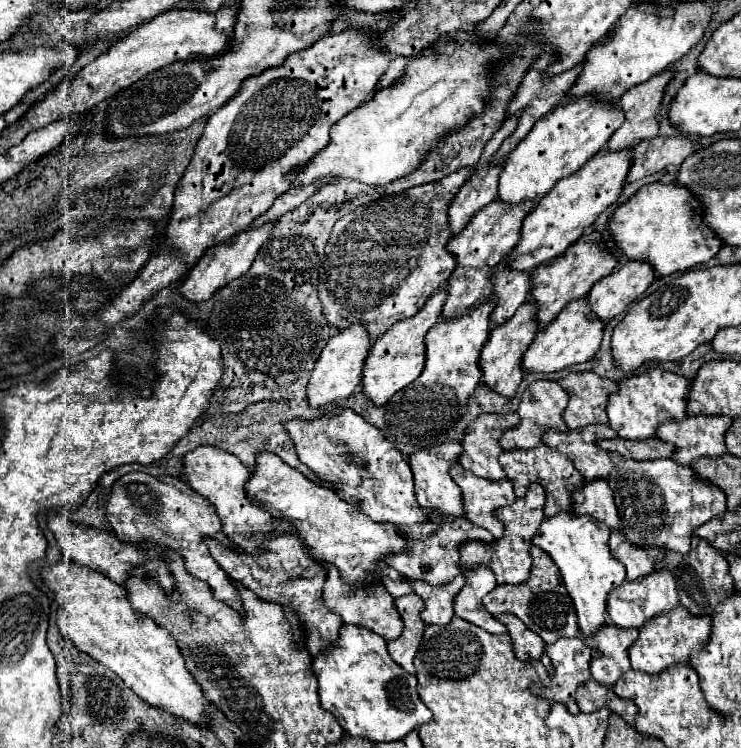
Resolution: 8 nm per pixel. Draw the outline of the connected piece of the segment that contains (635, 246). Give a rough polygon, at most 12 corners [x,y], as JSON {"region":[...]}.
{"region":[[675,183],[641,187],[607,229],[667,277],[723,245]]}

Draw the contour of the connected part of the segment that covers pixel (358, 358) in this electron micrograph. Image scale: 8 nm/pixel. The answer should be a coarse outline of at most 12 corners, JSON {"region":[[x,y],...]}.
{"region":[[363,325],[339,331],[313,367],[309,407],[359,389],[371,341]]}

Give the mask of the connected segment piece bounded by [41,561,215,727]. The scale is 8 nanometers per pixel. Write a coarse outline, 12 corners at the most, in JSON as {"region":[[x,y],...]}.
{"region":[[41,571],[59,629],[145,703],[215,707],[171,635],[99,571]]}

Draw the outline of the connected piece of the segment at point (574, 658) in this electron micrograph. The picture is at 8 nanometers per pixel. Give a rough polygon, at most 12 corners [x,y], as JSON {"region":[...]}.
{"region":[[583,639],[547,645],[555,673],[539,695],[579,715],[575,691],[595,659]]}

